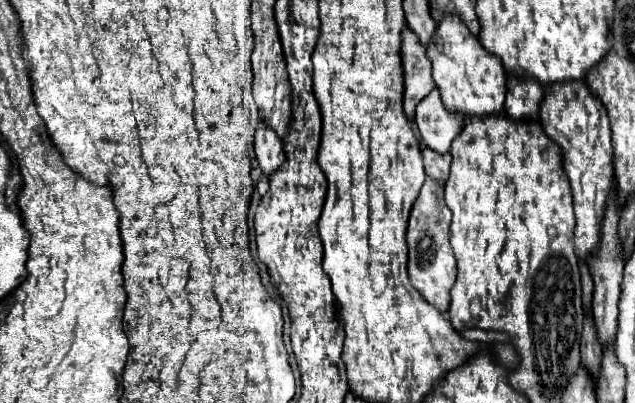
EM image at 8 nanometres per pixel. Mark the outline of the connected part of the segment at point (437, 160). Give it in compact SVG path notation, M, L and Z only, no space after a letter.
M424 148L422 150L422 162L424 162L424 170L428 176L432 176L434 180L440 180L440 182L448 180L450 162L452 162L452 156L448 152L438 154L432 148Z

